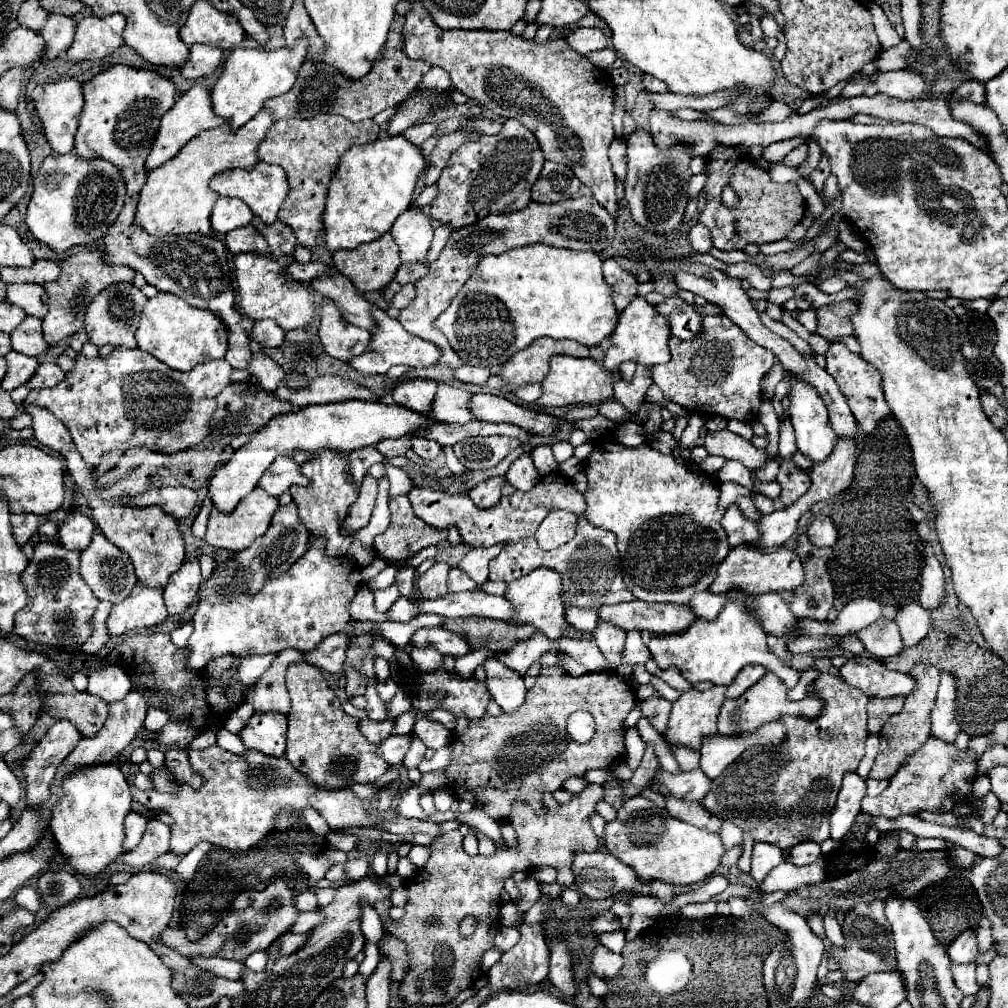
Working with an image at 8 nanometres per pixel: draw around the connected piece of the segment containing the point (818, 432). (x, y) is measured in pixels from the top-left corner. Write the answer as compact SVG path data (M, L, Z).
M786 372L786 376L792 378L792 390L790 390L788 398L790 398L790 420L792 420L794 434L796 434L796 446L798 446L798 450L800 450L808 460L812 460L814 464L824 462L824 460L828 458L830 450L834 450L836 440L838 440L836 432L834 432L832 426L830 426L828 410L826 410L822 398L818 396L818 392L816 392L812 386L808 386L808 384L802 382L802 380L798 380L798 378L792 376L790 372Z

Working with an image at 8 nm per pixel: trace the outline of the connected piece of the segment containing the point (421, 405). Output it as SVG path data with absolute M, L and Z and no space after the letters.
M404 380L394 388L392 400L400 406L408 406L408 410L416 410L418 414L428 414L428 410L432 410L436 386L434 380Z

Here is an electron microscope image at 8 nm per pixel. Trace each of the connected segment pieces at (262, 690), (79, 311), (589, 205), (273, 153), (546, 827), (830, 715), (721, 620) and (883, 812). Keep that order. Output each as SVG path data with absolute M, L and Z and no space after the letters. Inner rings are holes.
M282 650L276 654L276 660L266 670L266 674L256 682L256 692L252 694L254 710L274 710L288 714L290 710L290 698L284 684L286 668L292 662L302 662L302 654L298 650Z
M82 250L70 258L66 258L62 264L62 274L58 280L44 284L46 294L48 294L48 314L42 320L42 328L44 328L44 338L48 344L56 344L60 340L64 340L66 336L72 336L76 332L80 332L80 324L84 320L84 314L88 310L86 300L96 298L96 294L100 294L100 290L104 290L110 284L118 284L118 282L132 282L136 272L128 266L112 266L104 262L102 250Z
M580 196L554 204L530 202L524 210L518 212L490 214L480 222L464 226L450 234L438 260L428 268L428 274L420 282L416 282L416 300L408 308L400 310L398 320L408 332L436 344L442 350L438 366L456 370L462 366L462 360L448 346L444 334L434 328L434 320L452 302L452 298L464 286L464 282L470 278L472 268L480 260L480 254L502 254L528 244L548 244L556 248L602 252L604 248L610 246L614 238L614 228L616 228L614 218L608 214L608 210L604 210L604 206L596 202L594 196Z
M318 114L308 120L278 120L268 130L268 138L260 142L258 158L268 164L278 164L284 168L290 190L278 212L278 218L288 224L298 238L298 244L314 248L322 230L322 210L328 192L328 182L336 170L338 158L356 144L368 144L378 138L378 124L372 120L350 122L338 114Z
M590 784L584 792L576 794L570 802L560 804L560 808L544 808L544 814L538 816L528 804L516 802L512 806L512 814L506 818L506 822L512 822L518 834L518 848L498 848L494 856L468 856L462 848L462 834L458 830L452 830L448 834L442 834L436 838L430 848L430 858L424 866L416 868L416 874L406 882L408 886L408 900L406 900L406 914L394 922L394 920L382 920L384 932L392 934L394 938L402 940L408 950L408 970L404 980L400 982L398 996L406 1006L442 1006L452 1002L458 992L470 988L480 978L480 960L486 950L494 946L494 936L500 930L500 892L504 890L504 880L512 878L516 872L532 872L536 866L552 866L556 868L558 876L556 882L562 886L574 884L572 874L572 858L576 852L596 852L600 846L598 836L590 828L590 814L594 812L596 802L604 798L604 788L598 784ZM466 916L476 918L476 930L470 936L460 934L460 922Z
M820 674L812 690L824 702L824 710L820 718L790 718L782 716L782 724L788 728L788 740L774 748L748 748L742 756L732 762L720 778L712 780L712 790L702 798L706 810L724 820L738 820L738 826L754 838L754 842L776 844L786 850L796 846L798 842L824 842L828 838L828 818L836 804L836 796L842 784L842 776L846 772L856 772L860 760L864 758L864 744L868 738L866 728L866 704L868 698L842 682L838 676Z
M730 590L728 596L730 596L728 604L718 614L716 620L712 620L712 622L696 620L682 634L652 636L650 642L648 642L648 650L652 652L652 658L656 660L656 664L662 670L666 670L670 666L676 666L680 670L680 674L690 684L712 682L712 684L722 684L722 686L730 686L732 680L736 678L736 674L744 666L760 664L768 672L778 674L778 678L784 680L788 688L794 688L798 684L802 672L798 672L794 668L788 668L786 664L780 662L780 658L776 654L772 654L768 650L766 634L764 634L762 626L758 624L758 620L752 614L748 614L748 610L744 606L744 598L748 598L748 594L740 592L740 590Z
M928 738L926 744L924 744L920 750L916 750L916 754L912 754L912 756L906 758L906 762L904 762L904 764L898 768L898 772L892 776L890 786L888 786L880 796L876 796L876 798L866 796L866 798L862 800L861 811L870 816L886 816L886 818L898 818L898 816L902 816L902 814L920 814L922 810L942 814L940 802L942 802L944 798L952 798L952 800L956 800L956 802L966 800L968 794L970 794L970 788L972 788L974 778L976 778L976 758L974 758L968 750L960 752L960 750L956 750L954 744L942 742L942 740L938 740L938 738ZM958 756L962 758L962 762L956 762L956 760L954 760L954 758L958 758Z

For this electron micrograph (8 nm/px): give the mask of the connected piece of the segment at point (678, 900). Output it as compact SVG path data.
M712 876L712 880L706 880L702 886L698 886L696 890L688 892L688 894L680 894L674 896L674 906L686 906L690 902L708 902L714 896L718 896L720 892L724 892L724 888L728 886L728 880L724 876Z

